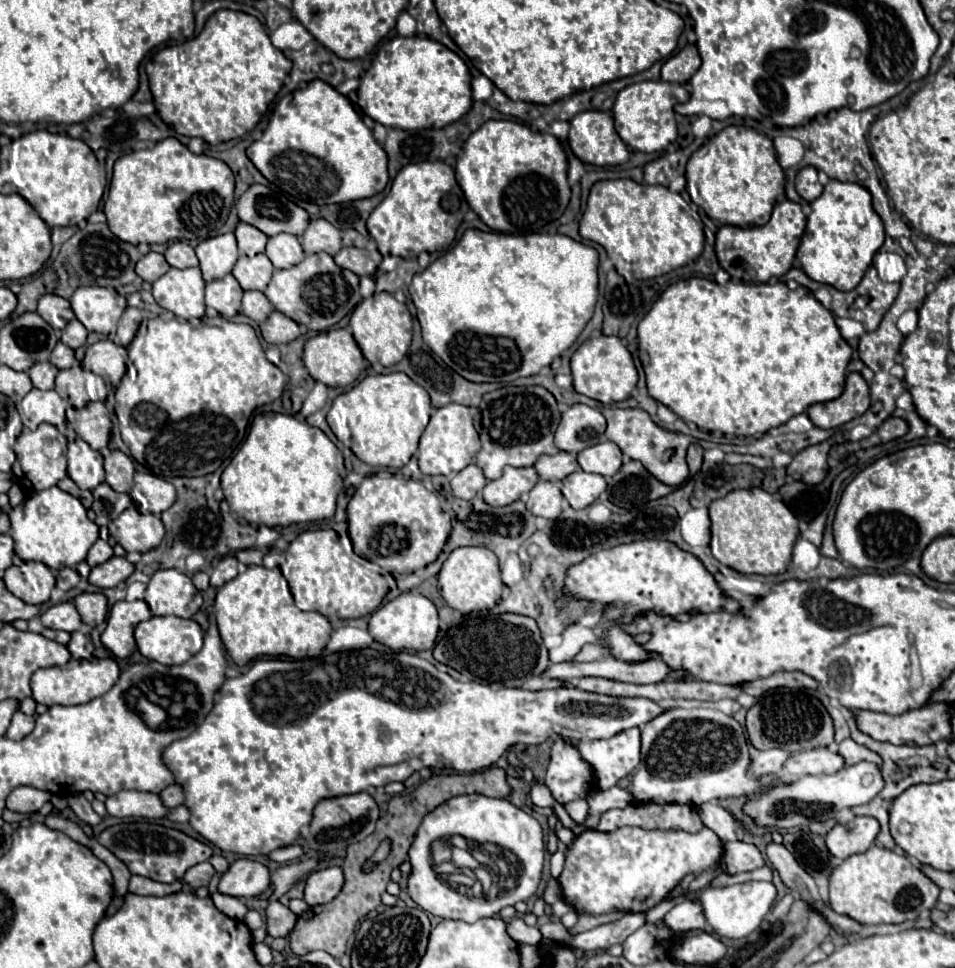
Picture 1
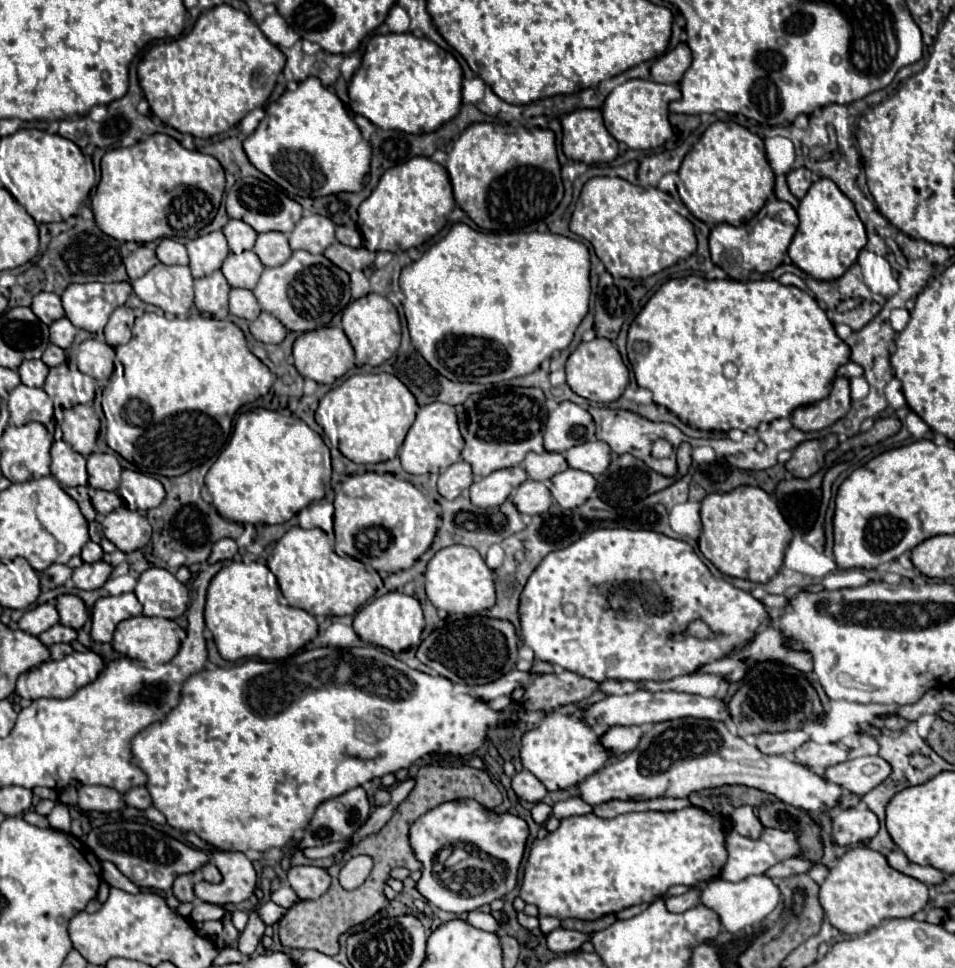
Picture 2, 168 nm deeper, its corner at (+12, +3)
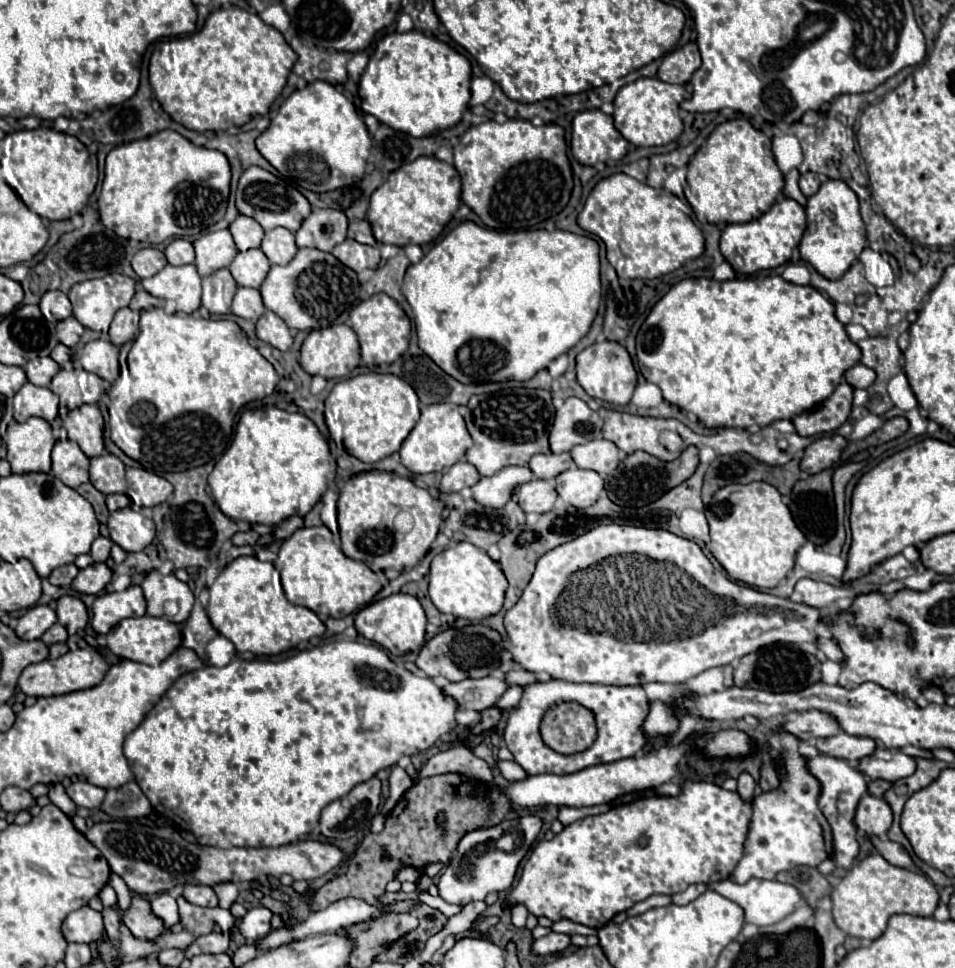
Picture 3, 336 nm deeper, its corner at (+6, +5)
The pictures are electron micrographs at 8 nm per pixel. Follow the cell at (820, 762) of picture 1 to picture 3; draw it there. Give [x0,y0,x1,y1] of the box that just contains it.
[814,732,876,764]

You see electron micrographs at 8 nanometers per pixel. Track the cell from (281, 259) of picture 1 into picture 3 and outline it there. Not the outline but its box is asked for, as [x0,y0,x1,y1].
[260,228,298,264]

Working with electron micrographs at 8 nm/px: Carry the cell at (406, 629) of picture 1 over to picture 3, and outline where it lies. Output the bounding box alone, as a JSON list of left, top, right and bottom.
[354,594,426,656]

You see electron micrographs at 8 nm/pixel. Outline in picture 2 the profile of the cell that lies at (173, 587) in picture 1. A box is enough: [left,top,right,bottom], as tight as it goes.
[134,568,190,618]

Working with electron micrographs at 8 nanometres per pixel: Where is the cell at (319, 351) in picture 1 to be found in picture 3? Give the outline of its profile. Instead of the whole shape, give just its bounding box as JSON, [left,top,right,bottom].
[300,324,360,378]

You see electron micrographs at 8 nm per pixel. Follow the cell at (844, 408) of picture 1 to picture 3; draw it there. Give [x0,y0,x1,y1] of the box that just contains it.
[792,382,852,436]

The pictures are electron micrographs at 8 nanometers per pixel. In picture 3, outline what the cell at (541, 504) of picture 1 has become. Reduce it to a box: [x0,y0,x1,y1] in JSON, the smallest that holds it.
[518,476,562,514]

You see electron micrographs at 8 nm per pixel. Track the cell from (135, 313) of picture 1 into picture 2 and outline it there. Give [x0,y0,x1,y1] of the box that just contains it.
[104,306,134,346]

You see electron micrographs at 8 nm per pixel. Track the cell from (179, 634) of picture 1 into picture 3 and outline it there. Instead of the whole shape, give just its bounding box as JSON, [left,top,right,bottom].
[106,616,182,666]

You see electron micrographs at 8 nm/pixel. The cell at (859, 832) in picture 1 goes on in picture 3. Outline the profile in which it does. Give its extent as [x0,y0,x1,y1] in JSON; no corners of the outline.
[856,794,892,836]

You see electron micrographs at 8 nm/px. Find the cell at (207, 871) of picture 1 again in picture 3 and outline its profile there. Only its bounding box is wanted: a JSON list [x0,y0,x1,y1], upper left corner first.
[178,896,236,938]

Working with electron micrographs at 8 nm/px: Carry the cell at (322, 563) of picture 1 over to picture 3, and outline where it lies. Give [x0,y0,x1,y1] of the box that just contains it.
[274,526,386,618]

